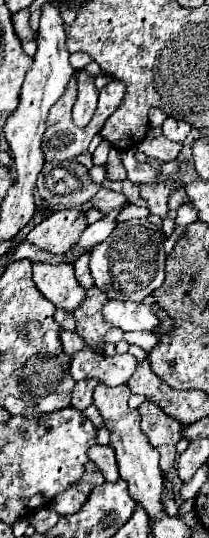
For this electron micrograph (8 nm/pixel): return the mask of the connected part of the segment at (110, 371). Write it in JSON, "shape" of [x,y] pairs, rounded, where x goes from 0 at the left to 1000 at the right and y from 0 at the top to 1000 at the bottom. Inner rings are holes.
{"shape":[[[402,647],[344,662],[344,703],[421,706],[459,703],[507,717],[603,714],[651,688],[651,665],[632,658],[498,662],[431,647]]]}

